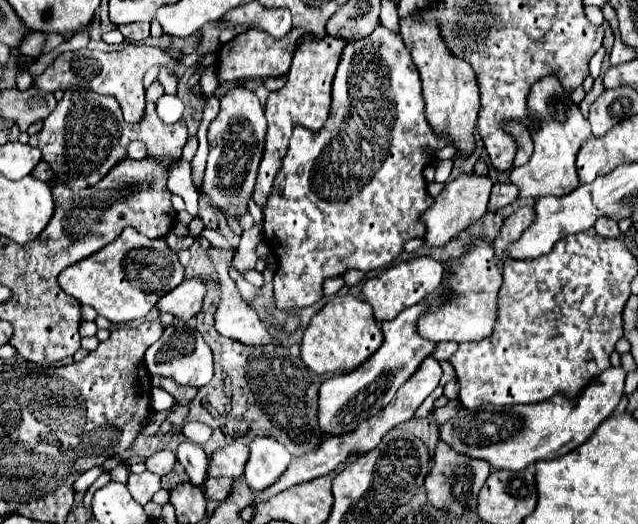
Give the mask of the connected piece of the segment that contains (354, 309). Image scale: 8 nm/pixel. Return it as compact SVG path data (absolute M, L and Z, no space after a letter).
M353 295L333 297L327 305L311 317L309 327L303 333L301 353L307 367L315 373L343 373L359 367L363 359L373 355L383 343L383 335L373 317L373 309L367 301L357 299Z

